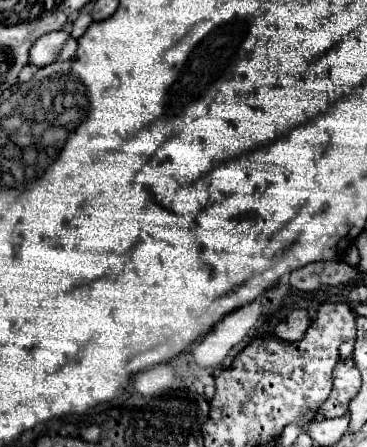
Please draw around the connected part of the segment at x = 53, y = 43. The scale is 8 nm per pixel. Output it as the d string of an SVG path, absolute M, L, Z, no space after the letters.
M60 29L60 31L48 33L48 35L42 35L40 39L36 39L36 43L30 49L30 63L38 65L38 67L54 63L56 57L60 55L62 47L66 45L68 37L70 37L70 33L66 29Z

